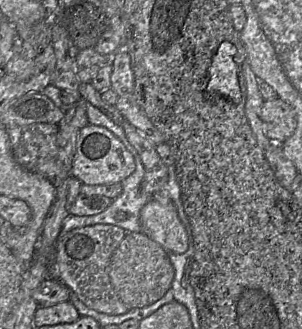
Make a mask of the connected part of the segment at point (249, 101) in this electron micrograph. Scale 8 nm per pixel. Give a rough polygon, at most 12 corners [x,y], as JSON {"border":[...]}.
{"border":[[248,59],[242,63],[246,80],[245,115],[258,145],[273,142],[263,130],[260,110],[264,100],[259,80]]}

